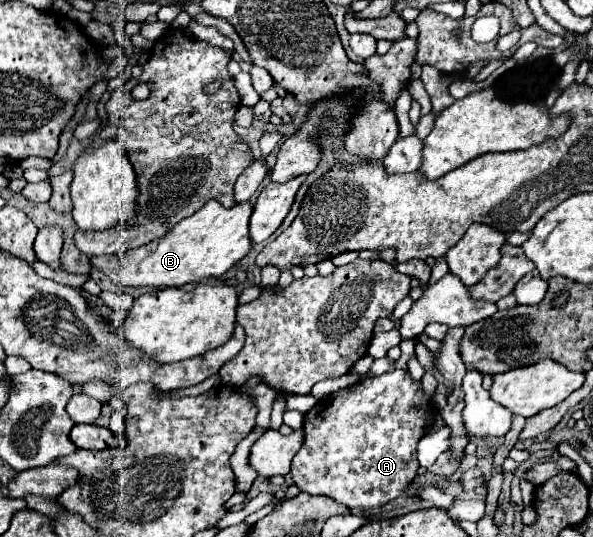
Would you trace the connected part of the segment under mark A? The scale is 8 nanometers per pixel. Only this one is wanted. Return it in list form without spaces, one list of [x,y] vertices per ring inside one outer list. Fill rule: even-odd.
[[[401,369],[389,371],[381,377],[361,379],[351,387],[339,389],[319,399],[317,405],[305,413],[305,441],[291,461],[291,477],[301,491],[313,495],[331,495],[351,509],[371,511],[383,507],[392,499],[401,497],[417,475],[417,441],[425,435],[431,411],[437,409],[421,391],[421,383],[413,383],[411,375]]]

